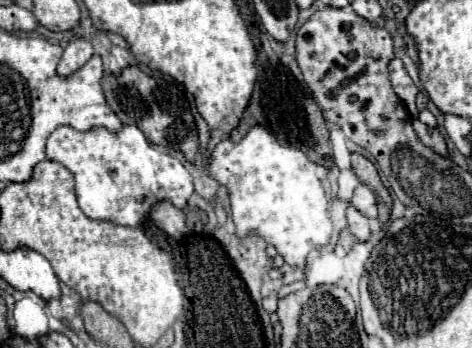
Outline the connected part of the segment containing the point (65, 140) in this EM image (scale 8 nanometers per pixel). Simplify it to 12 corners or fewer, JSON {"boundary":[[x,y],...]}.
{"boundary":[[58,126],[46,158],[68,168],[86,216],[142,228],[184,208],[184,164],[118,132]]}

